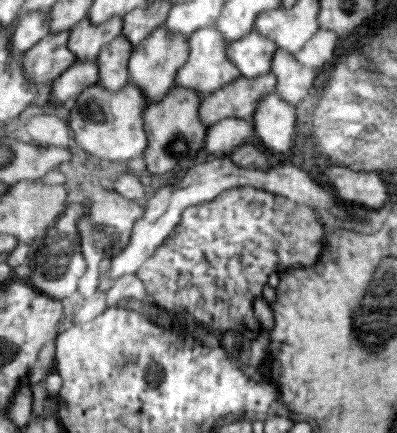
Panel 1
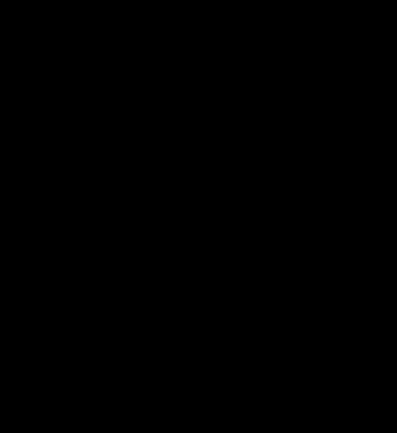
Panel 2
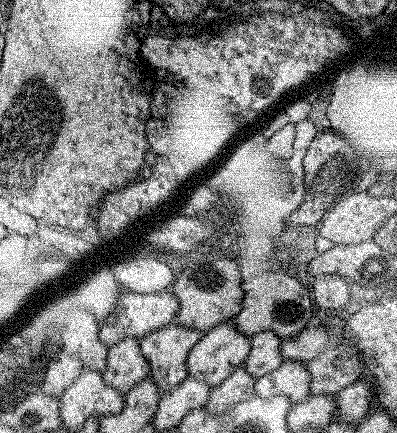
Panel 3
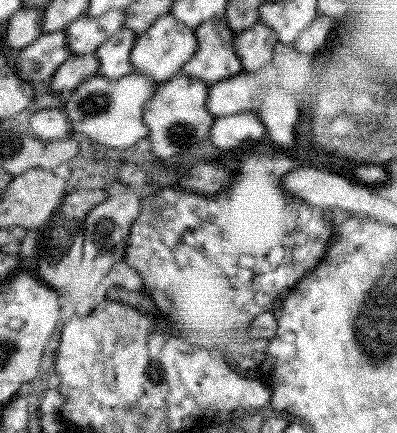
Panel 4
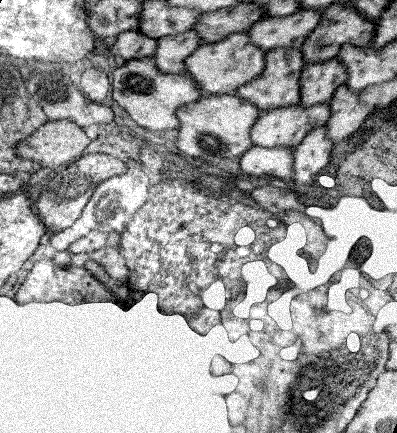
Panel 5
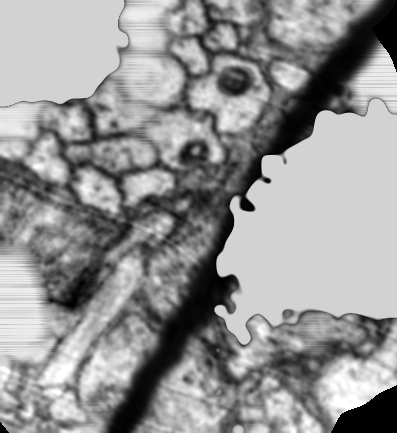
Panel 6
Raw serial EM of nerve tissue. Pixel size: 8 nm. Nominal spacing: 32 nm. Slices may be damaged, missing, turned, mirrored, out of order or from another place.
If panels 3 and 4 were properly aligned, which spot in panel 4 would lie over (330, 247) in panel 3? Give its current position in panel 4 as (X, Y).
(53, 169)

